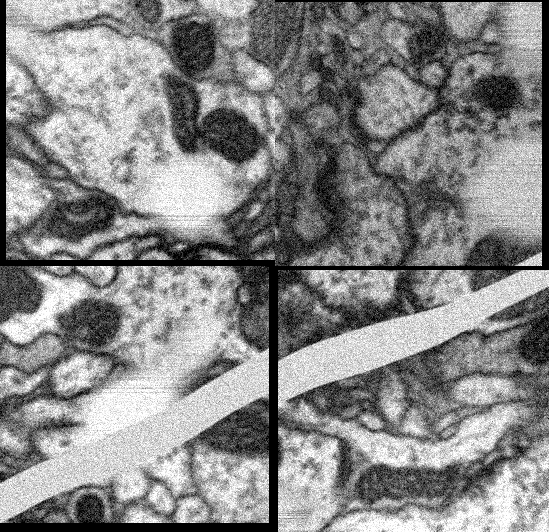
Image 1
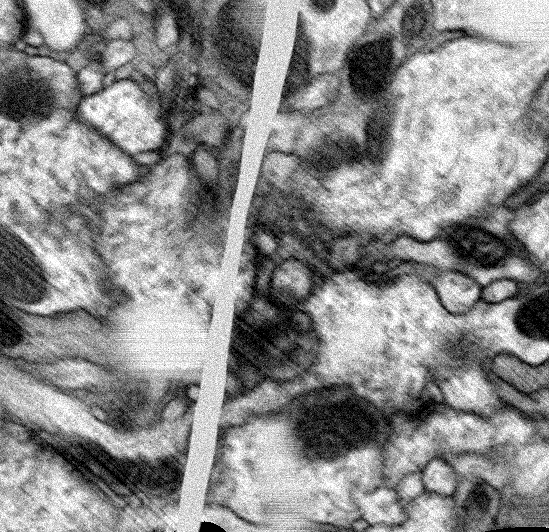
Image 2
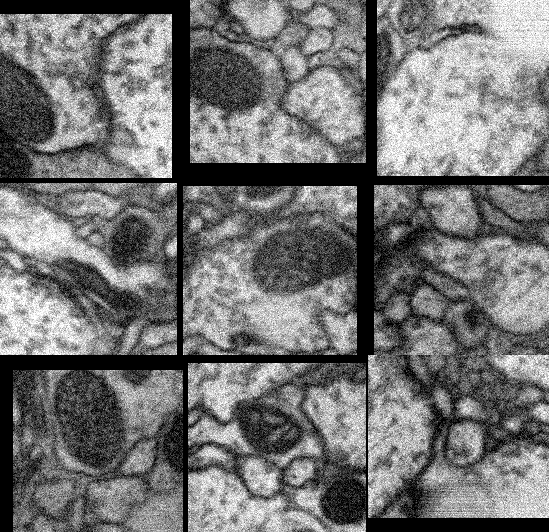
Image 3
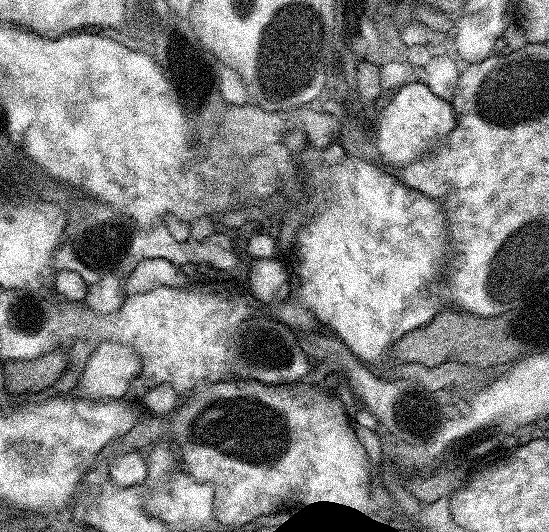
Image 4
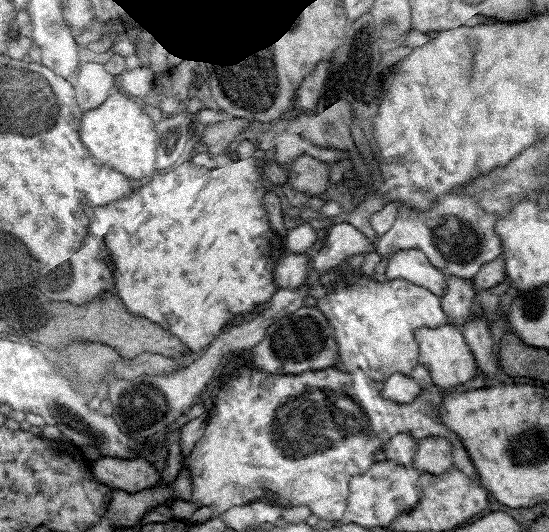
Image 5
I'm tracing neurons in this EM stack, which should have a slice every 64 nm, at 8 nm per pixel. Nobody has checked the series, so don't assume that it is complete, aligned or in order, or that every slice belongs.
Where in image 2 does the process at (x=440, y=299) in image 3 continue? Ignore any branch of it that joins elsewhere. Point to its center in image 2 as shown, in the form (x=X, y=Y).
(x=439, y=478)

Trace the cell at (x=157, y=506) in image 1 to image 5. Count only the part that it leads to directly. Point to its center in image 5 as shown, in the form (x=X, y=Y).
(x=402, y=447)

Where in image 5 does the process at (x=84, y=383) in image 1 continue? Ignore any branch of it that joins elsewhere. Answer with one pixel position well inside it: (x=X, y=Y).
(x=443, y=352)

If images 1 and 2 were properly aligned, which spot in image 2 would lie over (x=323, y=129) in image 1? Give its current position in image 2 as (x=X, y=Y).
(x=200, y=143)

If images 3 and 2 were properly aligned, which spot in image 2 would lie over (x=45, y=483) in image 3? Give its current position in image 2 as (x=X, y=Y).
(x=204, y=111)

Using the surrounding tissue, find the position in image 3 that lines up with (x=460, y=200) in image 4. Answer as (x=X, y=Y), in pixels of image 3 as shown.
(x=77, y=36)

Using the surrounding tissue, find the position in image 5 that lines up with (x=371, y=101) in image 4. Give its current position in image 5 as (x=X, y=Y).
(x=164, y=110)

